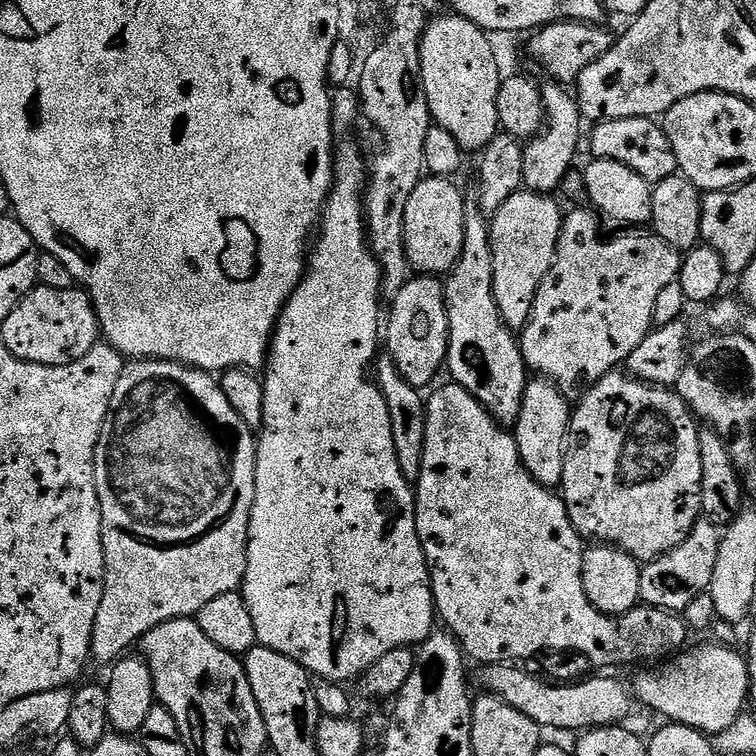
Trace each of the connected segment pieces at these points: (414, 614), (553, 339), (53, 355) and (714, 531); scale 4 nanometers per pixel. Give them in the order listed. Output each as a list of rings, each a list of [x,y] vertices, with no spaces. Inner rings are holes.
[[[344,144],[335,149],[334,152],[334,183],[332,193],[328,196],[328,202],[324,205],[322,219],[318,225],[318,233],[320,237],[315,237],[314,243],[310,248],[310,255],[306,260],[306,271],[303,278],[300,280],[299,286],[294,290],[292,297],[286,302],[286,306],[280,315],[280,321],[276,323],[276,331],[272,334],[272,343],[268,350],[268,358],[266,361],[266,371],[262,376],[264,385],[264,422],[258,429],[258,443],[256,446],[256,493],[254,494],[254,506],[250,510],[250,526],[248,527],[248,549],[246,550],[246,574],[242,585],[242,595],[246,606],[250,610],[250,618],[254,618],[254,630],[256,631],[257,641],[263,647],[281,652],[283,656],[289,656],[294,662],[306,669],[313,677],[328,680],[333,682],[346,682],[344,680],[355,681],[363,676],[364,671],[374,662],[378,662],[378,658],[382,658],[386,654],[390,654],[395,648],[407,648],[413,644],[419,646],[432,635],[434,625],[432,625],[432,616],[434,620],[434,605],[432,602],[432,578],[428,567],[428,559],[424,556],[424,551],[420,545],[418,538],[418,530],[416,529],[416,493],[413,485],[402,474],[402,466],[398,466],[398,454],[394,450],[394,430],[390,430],[390,410],[386,410],[386,402],[382,398],[380,389],[370,379],[370,369],[373,367],[374,361],[377,359],[378,351],[376,352],[376,343],[381,343],[382,340],[382,308],[380,312],[380,300],[382,301],[382,277],[380,267],[375,258],[372,257],[372,252],[368,248],[368,234],[364,222],[364,202],[363,195],[366,187],[366,160],[360,157],[360,152],[352,144]]]
[[[587,207],[585,208],[580,208],[577,212],[572,213],[569,211],[565,215],[564,225],[560,231],[558,246],[556,247],[556,257],[546,274],[546,278],[542,282],[542,286],[538,290],[538,294],[534,298],[532,319],[528,321],[528,324],[522,330],[522,335],[519,337],[520,352],[524,355],[524,365],[528,367],[529,373],[549,380],[552,384],[555,384],[557,390],[563,396],[569,398],[583,396],[602,377],[607,376],[613,370],[619,369],[621,365],[628,361],[630,354],[634,354],[634,350],[638,350],[638,346],[646,339],[648,333],[653,331],[654,306],[658,303],[662,290],[666,290],[666,286],[677,283],[680,274],[680,261],[682,259],[681,253],[671,248],[666,242],[659,240],[655,234],[647,234],[648,236],[612,236],[609,240],[603,240],[600,237],[600,228],[596,225],[596,220],[598,221],[597,213],[589,210]]]
[[[73,286],[66,290],[35,287],[24,297],[15,310],[2,322],[2,338],[19,360],[28,360],[31,364],[62,366],[82,358],[101,335],[100,323],[96,321],[96,312],[88,293]]]
[[[703,518],[697,520],[691,534],[677,548],[670,550],[667,554],[660,557],[660,559],[645,563],[641,567],[641,601],[649,608],[661,608],[667,612],[675,612],[677,614],[683,613],[684,608],[690,606],[690,602],[694,602],[694,598],[698,598],[698,594],[707,592],[712,587],[714,566],[718,562],[718,546],[720,545],[721,535],[721,529],[717,525],[711,524],[709,520]]]

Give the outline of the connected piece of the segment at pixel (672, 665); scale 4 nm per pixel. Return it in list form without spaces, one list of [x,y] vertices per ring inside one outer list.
[[[720,642],[691,648],[659,666],[641,671],[644,673],[636,680],[635,699],[661,712],[663,719],[673,724],[685,724],[705,734],[724,732],[748,704],[748,661],[735,652],[735,647]]]

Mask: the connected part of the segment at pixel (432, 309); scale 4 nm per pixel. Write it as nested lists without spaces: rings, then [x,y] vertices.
[[[423,274],[413,275],[402,286],[402,290],[391,299],[392,309],[386,312],[386,344],[388,340],[387,355],[392,357],[394,366],[410,382],[410,386],[421,390],[435,378],[445,367],[448,359],[448,319],[446,318],[446,298],[444,297],[444,285],[435,276]]]

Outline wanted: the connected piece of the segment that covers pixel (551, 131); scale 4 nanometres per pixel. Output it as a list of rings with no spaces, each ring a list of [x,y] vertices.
[[[548,82],[541,87],[546,126],[527,141],[522,162],[523,187],[529,192],[555,193],[555,188],[568,176],[576,151],[580,148],[582,117],[575,95],[565,85]]]

